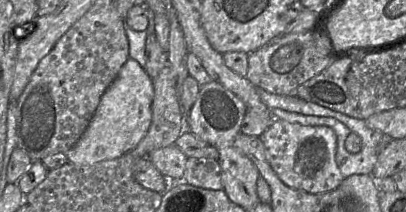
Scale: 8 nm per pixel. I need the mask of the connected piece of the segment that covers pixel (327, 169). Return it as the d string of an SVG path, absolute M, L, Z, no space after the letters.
M274 119L259 137L265 147L266 159L278 178L288 187L310 194L335 190L343 182L336 163L337 137L327 126L302 126Z

